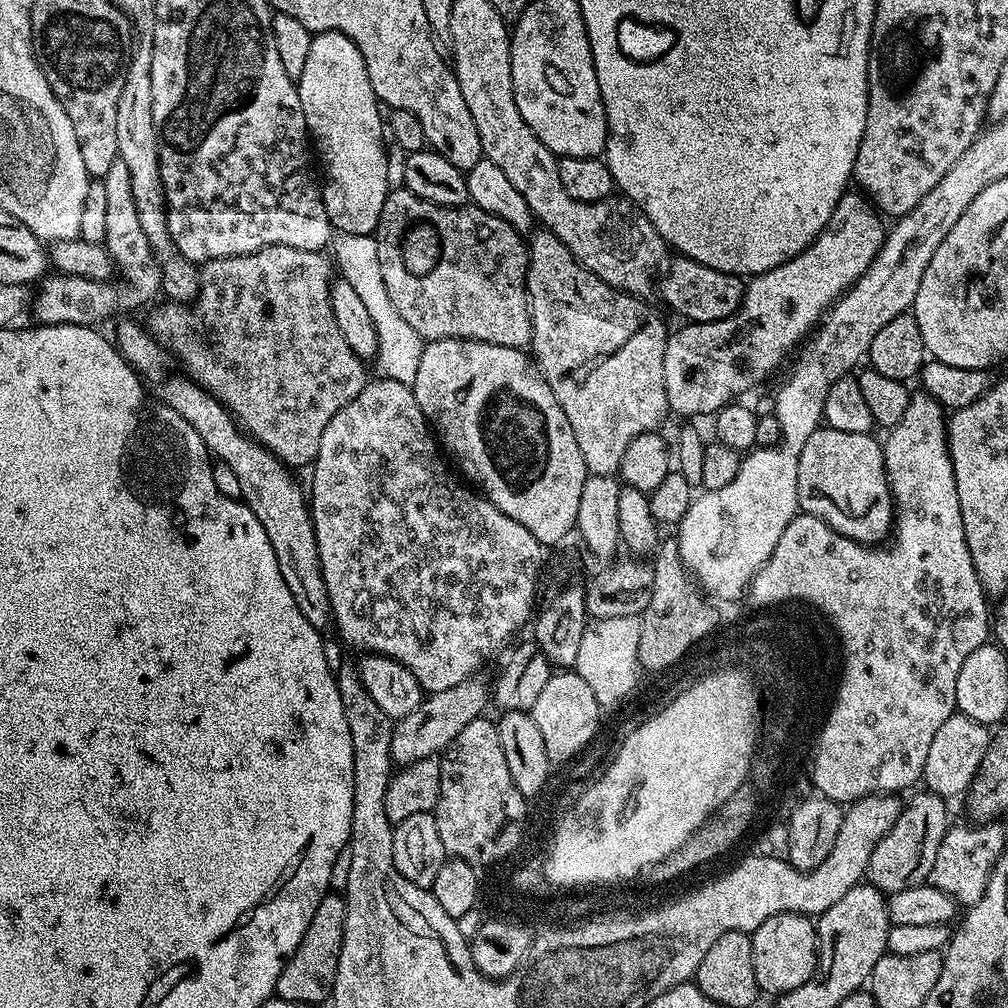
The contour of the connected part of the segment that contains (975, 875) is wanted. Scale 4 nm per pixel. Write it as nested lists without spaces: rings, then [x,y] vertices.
[[[989,822],[968,826],[972,828],[949,827],[942,838],[942,846],[938,846],[938,858],[934,858],[934,866],[930,870],[927,883],[948,894],[957,905],[976,904],[986,890],[992,861],[998,859],[1006,848],[1002,825],[1000,822]]]

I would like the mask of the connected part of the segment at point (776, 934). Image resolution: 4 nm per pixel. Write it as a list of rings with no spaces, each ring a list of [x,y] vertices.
[[[783,912],[774,914],[762,922],[756,931],[751,933],[754,946],[754,978],[758,978],[761,993],[779,994],[798,990],[816,972],[816,942],[815,923],[799,912]]]

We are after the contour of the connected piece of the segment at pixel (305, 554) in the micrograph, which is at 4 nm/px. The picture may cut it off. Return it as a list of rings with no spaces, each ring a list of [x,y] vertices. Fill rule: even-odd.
[[[190,378],[183,379],[162,381],[157,386],[156,392],[154,388],[155,399],[159,400],[161,404],[170,406],[170,410],[174,410],[174,414],[182,414],[182,418],[186,418],[186,422],[190,422],[190,426],[194,426],[194,430],[198,430],[198,438],[202,438],[209,453],[219,463],[230,466],[230,470],[234,470],[240,487],[239,499],[248,505],[254,518],[258,518],[258,522],[262,522],[262,530],[266,530],[266,538],[270,538],[270,546],[274,546],[274,558],[278,558],[278,570],[282,570],[282,582],[286,582],[286,586],[290,586],[290,594],[294,594],[294,602],[298,602],[298,610],[302,610],[302,614],[306,614],[306,622],[310,622],[310,626],[321,630],[327,629],[327,624],[328,627],[330,624],[328,591],[320,569],[316,531],[312,525],[312,514],[309,501],[306,499],[305,489],[303,492],[292,481],[293,473],[281,464],[267,448],[248,435],[237,424],[232,413],[208,389],[201,388]]]

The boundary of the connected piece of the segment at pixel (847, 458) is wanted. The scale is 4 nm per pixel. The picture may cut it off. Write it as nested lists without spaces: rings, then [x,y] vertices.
[[[827,426],[817,428],[810,438],[802,446],[802,454],[798,458],[798,508],[803,515],[813,516],[822,522],[826,522],[836,532],[841,532],[846,538],[856,540],[860,544],[869,546],[879,545],[887,541],[890,536],[890,529],[894,524],[894,505],[892,503],[892,489],[888,486],[888,471],[884,468],[884,450],[881,441],[875,440],[875,435],[863,432],[862,434],[846,434],[846,430],[834,430]]]

